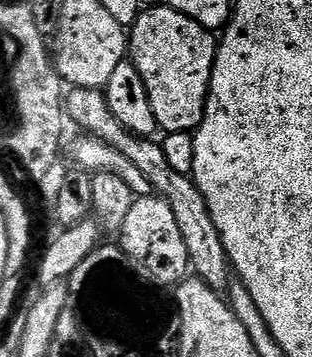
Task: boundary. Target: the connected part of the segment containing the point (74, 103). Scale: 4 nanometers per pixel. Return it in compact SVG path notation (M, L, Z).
M72 89L65 98L65 114L83 129L84 135L105 140L105 144L117 148L121 156L129 156L131 163L145 175L145 180L153 184L155 194L164 198L173 208L173 216L177 219L181 237L185 239L194 276L216 292L226 291L233 277L233 267L227 260L225 244L217 232L217 224L213 224L209 204L205 204L205 196L201 196L196 188L194 177L175 171L158 141L151 142L155 140L124 130L121 120L113 116L113 108L109 108L109 100L103 90Z

